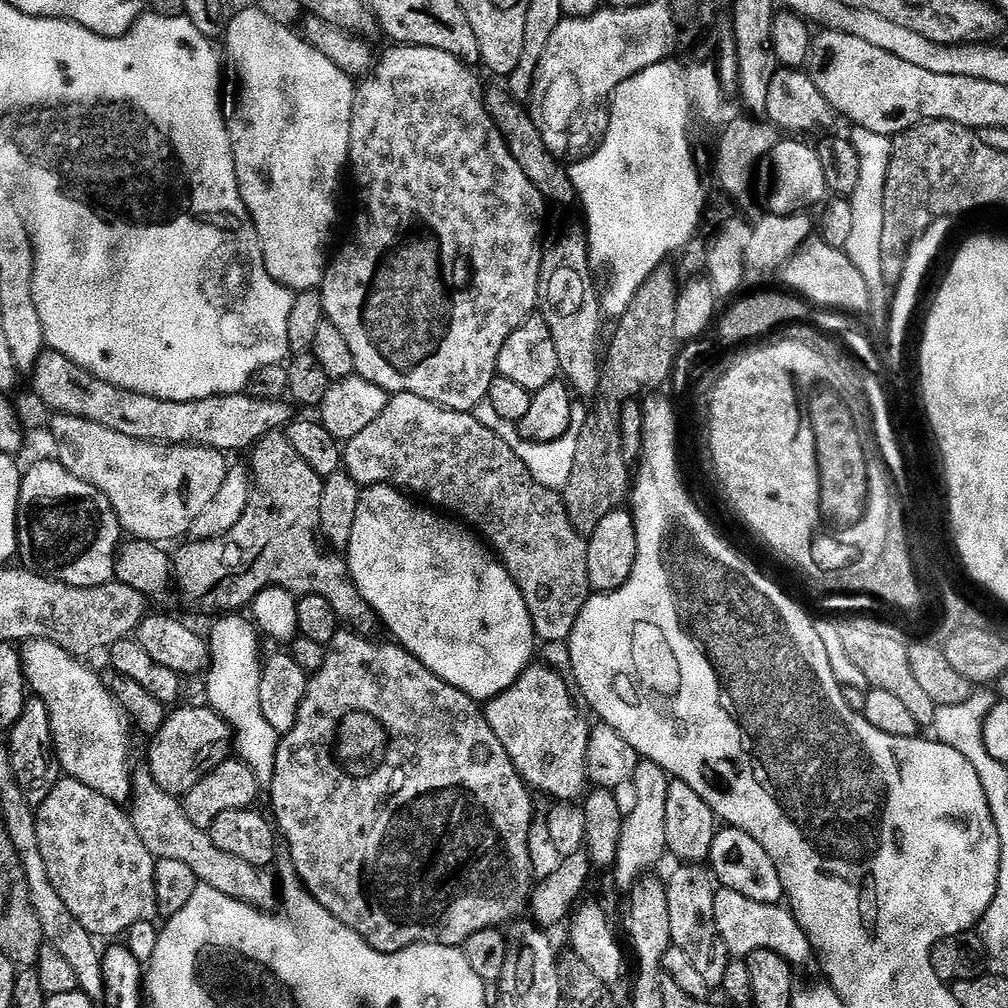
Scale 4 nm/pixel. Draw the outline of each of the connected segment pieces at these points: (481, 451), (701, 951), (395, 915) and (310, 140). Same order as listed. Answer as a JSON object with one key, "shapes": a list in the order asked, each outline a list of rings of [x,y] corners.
{"shapes":[[[[397,392],[389,399],[386,410],[382,410],[362,434],[343,445],[342,468],[349,480],[358,486],[391,485],[416,498],[425,496],[433,509],[455,514],[465,525],[475,529],[490,545],[520,591],[537,641],[544,644],[567,641],[574,630],[574,622],[578,622],[578,614],[582,614],[582,606],[586,606],[588,597],[593,595],[586,566],[588,541],[574,530],[561,493],[541,486],[508,443],[484,426],[472,412],[454,412],[414,394]]],[[[688,862],[673,874],[667,877],[666,887],[668,889],[668,901],[670,902],[670,934],[672,935],[672,947],[688,955],[690,962],[702,973],[702,979],[708,983],[709,989],[716,990],[721,987],[726,978],[726,966],[730,959],[728,944],[722,938],[720,927],[714,914],[714,898],[718,891],[717,881],[713,873],[707,867],[697,866],[695,863]]],[[[340,630],[337,631],[332,643],[327,645],[324,653],[324,661],[317,672],[311,673],[308,689],[306,690],[300,709],[296,714],[296,721],[289,732],[283,733],[280,745],[276,747],[276,761],[274,762],[274,770],[270,773],[272,780],[272,812],[274,817],[275,827],[278,829],[279,835],[288,843],[288,856],[292,859],[292,868],[296,871],[295,878],[308,893],[314,897],[326,910],[330,912],[340,923],[344,923],[350,930],[360,935],[373,950],[384,953],[401,952],[414,946],[415,944],[443,944],[445,946],[462,946],[474,934],[478,934],[487,928],[499,929],[507,920],[512,920],[515,916],[520,916],[526,912],[526,905],[530,900],[530,893],[534,888],[534,876],[532,873],[532,859],[528,857],[528,843],[530,842],[530,830],[534,823],[532,817],[532,796],[524,780],[521,779],[516,767],[506,754],[506,750],[488,725],[488,720],[485,719],[481,705],[477,701],[470,699],[462,690],[458,690],[454,686],[447,684],[442,678],[430,671],[425,664],[422,663],[416,656],[410,655],[405,648],[401,648],[395,642],[387,642],[388,644],[379,644],[376,640],[368,640],[367,635],[361,634],[355,630]]],[[[254,6],[244,8],[232,21],[226,24],[226,39],[228,38],[228,60],[232,63],[232,68],[236,71],[236,100],[232,96],[225,95],[222,103],[224,105],[224,119],[228,122],[228,133],[230,134],[230,142],[232,143],[232,157],[234,158],[234,166],[236,167],[236,178],[240,187],[240,197],[244,203],[244,209],[248,212],[248,217],[252,220],[252,225],[256,228],[258,234],[258,242],[262,246],[262,254],[266,262],[266,270],[271,276],[282,285],[283,288],[291,288],[293,293],[308,292],[319,289],[324,282],[324,272],[330,263],[330,251],[328,247],[332,244],[332,227],[336,224],[336,195],[340,192],[340,175],[345,175],[346,169],[349,167],[348,151],[350,150],[350,122],[352,121],[352,107],[354,106],[354,98],[356,97],[357,85],[354,83],[353,77],[347,76],[342,70],[338,70],[338,66],[334,66],[334,62],[330,62],[328,58],[317,48],[308,43],[301,35],[292,33],[292,30],[285,24],[280,24],[274,18],[270,18],[266,14],[259,12]]]]}

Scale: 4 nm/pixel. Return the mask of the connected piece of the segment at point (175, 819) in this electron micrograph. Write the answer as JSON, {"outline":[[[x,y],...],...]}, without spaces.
{"outline":[[[147,766],[141,767],[141,771],[139,769],[133,777],[130,815],[132,824],[138,830],[138,838],[146,842],[146,850],[150,850],[157,860],[182,862],[194,870],[197,881],[203,887],[218,890],[222,895],[252,905],[253,908],[268,910],[275,900],[277,903],[278,888],[276,892],[275,886],[264,877],[265,873],[250,866],[250,862],[242,862],[242,858],[234,858],[234,854],[226,854],[226,850],[218,850],[211,835],[190,822],[183,803],[177,797],[166,794],[166,790],[154,782],[152,771]]]}

